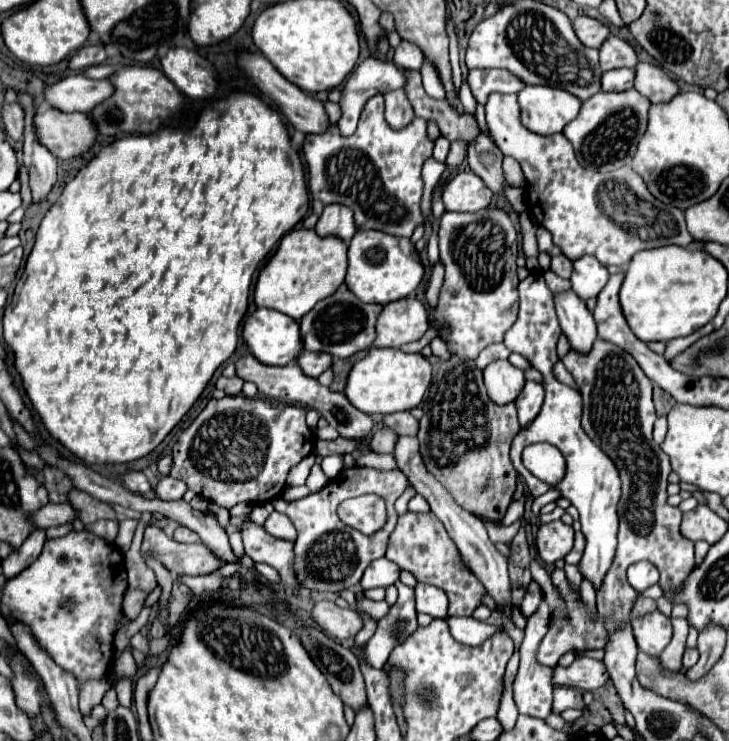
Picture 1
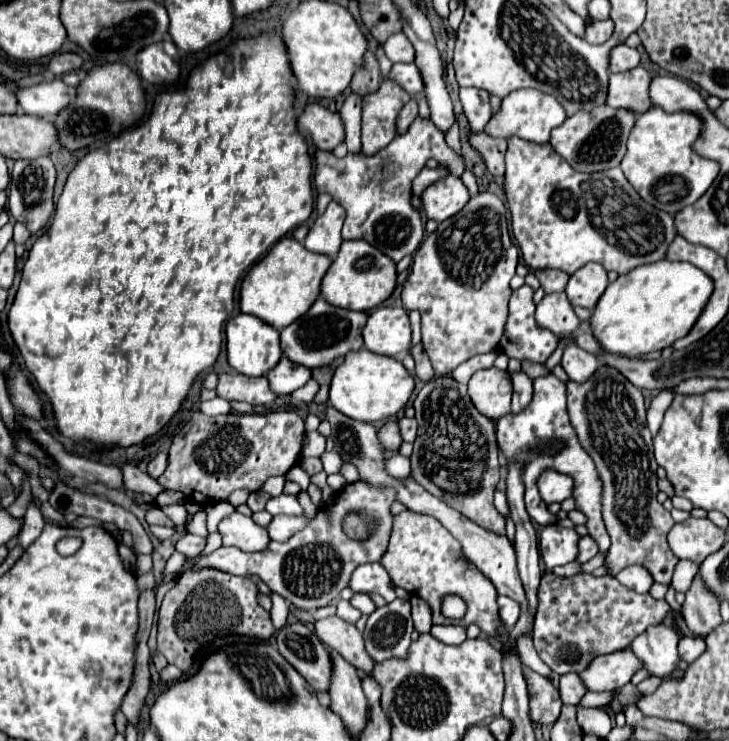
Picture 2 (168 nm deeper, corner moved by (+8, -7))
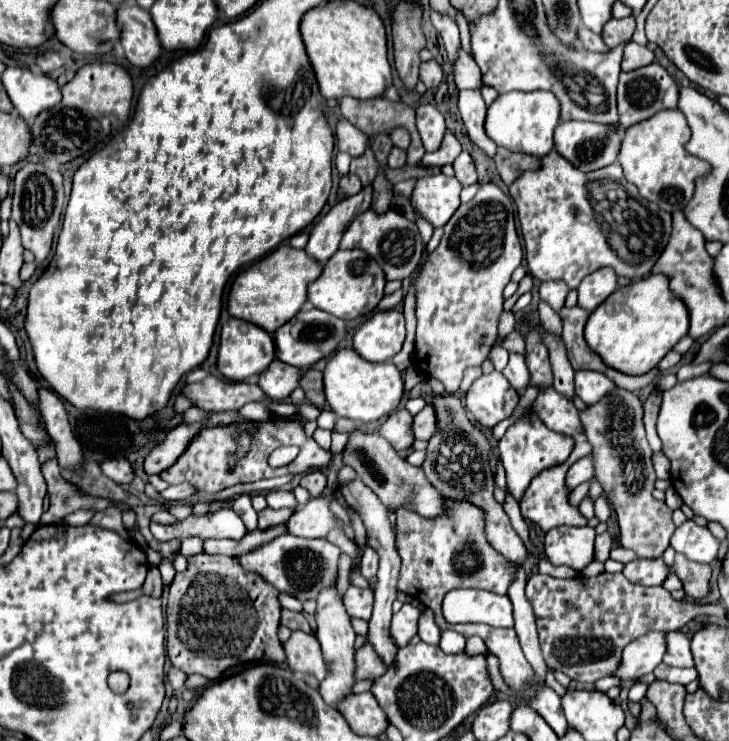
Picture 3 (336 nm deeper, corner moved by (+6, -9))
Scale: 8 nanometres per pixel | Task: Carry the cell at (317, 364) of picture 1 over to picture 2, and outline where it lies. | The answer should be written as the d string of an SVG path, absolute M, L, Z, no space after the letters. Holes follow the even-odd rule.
M282 356L282 360L276 364L276 368L268 372L270 388L278 396L292 394L294 390L302 388L310 378L312 378L312 370L310 368L300 366L300 364L290 364L290 360L286 356Z

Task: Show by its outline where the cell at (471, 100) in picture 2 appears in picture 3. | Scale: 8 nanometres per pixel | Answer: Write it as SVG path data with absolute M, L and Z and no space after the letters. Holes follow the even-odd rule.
M460 90L458 96L458 110L462 116L462 122L466 126L466 132L470 136L470 140L484 150L490 158L494 158L496 154L496 144L488 138L488 134L484 134L484 114L486 114L486 104L480 96L480 90Z

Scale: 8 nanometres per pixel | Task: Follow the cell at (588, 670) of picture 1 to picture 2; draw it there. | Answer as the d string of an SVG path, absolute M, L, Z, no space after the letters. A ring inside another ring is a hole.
M618 650L614 654L596 656L588 668L580 672L580 680L588 692L610 692L630 682L638 668L642 668L642 664L638 664L630 650Z

